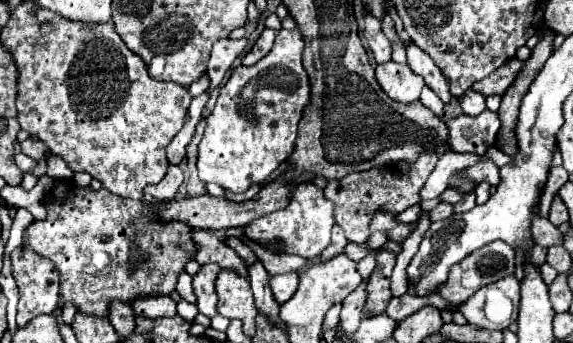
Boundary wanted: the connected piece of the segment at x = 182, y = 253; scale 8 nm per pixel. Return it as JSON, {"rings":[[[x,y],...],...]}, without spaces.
{"rings":[[[66,183],[66,199],[58,201],[54,193],[46,197],[46,219],[34,219],[26,227],[24,245],[56,265],[60,273],[60,305],[72,301],[84,315],[108,317],[114,299],[130,305],[136,297],[170,295],[176,289],[176,281],[184,271],[184,265],[196,257],[196,245],[192,239],[194,229],[190,229],[186,221],[158,219],[156,211],[164,203],[168,201],[146,201],[144,197],[128,199],[112,195],[104,187],[94,191],[90,185],[76,187],[74,183]]]}

